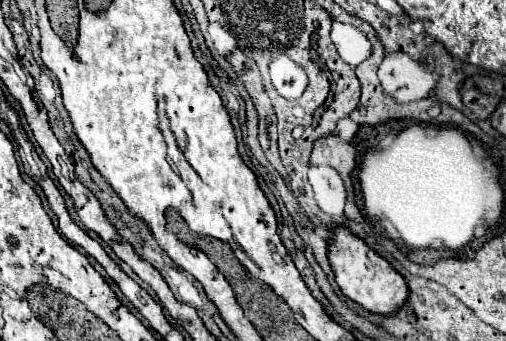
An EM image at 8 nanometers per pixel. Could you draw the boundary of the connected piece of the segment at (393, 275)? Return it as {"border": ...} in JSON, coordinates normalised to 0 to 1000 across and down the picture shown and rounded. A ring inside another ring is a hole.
{"border":[[[662,663],[662,674],[654,680],[646,751],[674,856],[709,886],[717,903],[745,921],[773,921],[789,909],[789,897],[796,897],[796,880],[804,880],[800,815],[757,751],[729,727],[709,692],[694,686],[682,663]]]}

